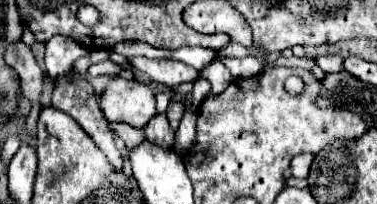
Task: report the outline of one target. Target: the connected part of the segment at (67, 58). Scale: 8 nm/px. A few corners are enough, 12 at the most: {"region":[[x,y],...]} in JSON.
{"region":[[56,35],[46,43],[46,73],[68,75],[82,45]]}

